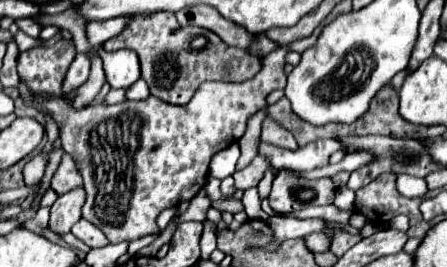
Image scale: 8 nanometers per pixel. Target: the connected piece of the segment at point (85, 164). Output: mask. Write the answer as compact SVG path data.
M324 20L312 36L276 48L264 56L262 68L254 78L240 84L202 84L186 108L170 106L150 96L142 102L122 102L114 106L94 104L74 110L62 96L32 92L34 102L30 106L52 116L62 132L60 140L64 152L72 156L84 178L86 202L82 206L82 218L98 226L112 244L158 234L158 214L164 208L196 196L206 184L210 158L218 150L238 142L246 132L248 118L266 110L266 96L272 90L286 86L286 54L310 48L318 40L326 22L328 20Z

